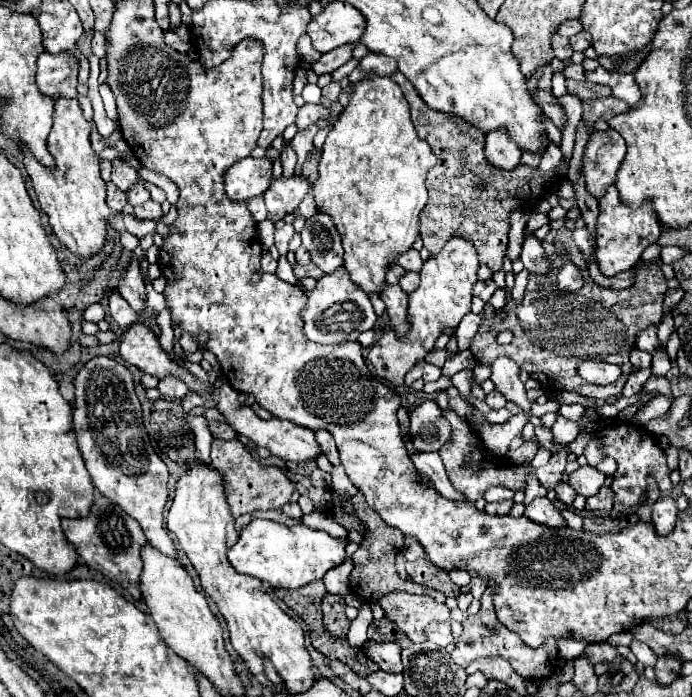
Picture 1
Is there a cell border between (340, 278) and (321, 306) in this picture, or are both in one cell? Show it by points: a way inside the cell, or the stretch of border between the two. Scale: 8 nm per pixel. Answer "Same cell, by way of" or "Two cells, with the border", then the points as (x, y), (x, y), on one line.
Same cell, by way of (326, 291)

